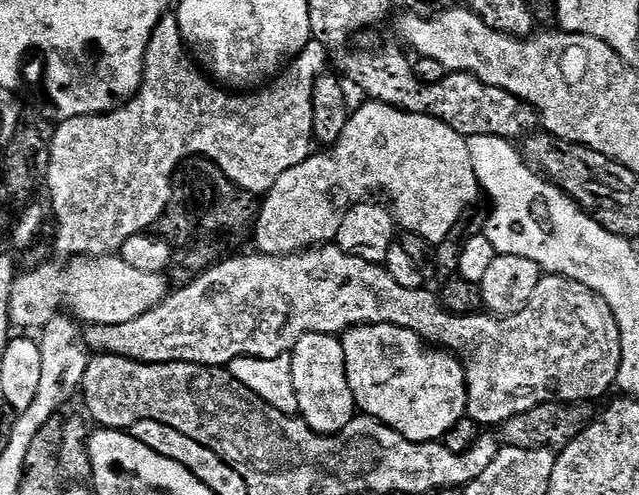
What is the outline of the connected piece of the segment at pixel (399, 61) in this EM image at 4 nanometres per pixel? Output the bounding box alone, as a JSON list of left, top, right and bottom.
[331,45,538,139]

